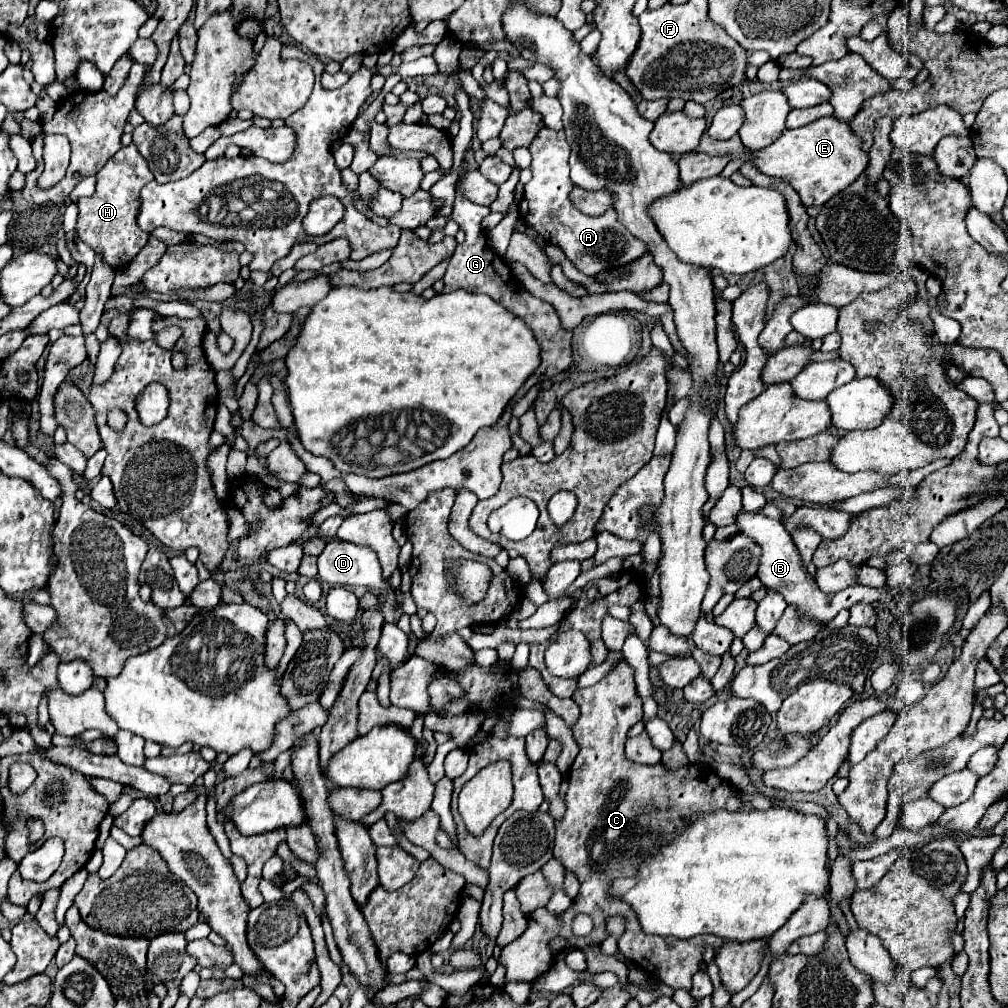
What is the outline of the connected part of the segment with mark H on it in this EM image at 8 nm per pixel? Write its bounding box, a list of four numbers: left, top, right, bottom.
[77,143,153,269]

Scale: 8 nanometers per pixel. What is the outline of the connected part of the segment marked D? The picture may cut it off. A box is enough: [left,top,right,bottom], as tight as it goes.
[319,539,389,593]

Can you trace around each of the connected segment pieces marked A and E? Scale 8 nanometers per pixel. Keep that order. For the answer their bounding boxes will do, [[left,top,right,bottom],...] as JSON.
[[521,127,647,275],[751,117,869,207]]

